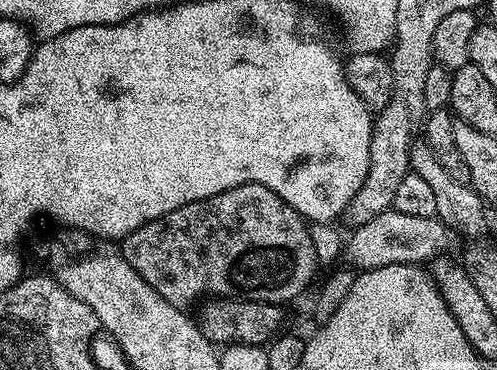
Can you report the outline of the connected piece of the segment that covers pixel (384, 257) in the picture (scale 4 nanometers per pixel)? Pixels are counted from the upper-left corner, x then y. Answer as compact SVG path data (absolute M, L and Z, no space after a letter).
M395 207L377 214L369 222L358 225L345 244L345 256L356 269L366 270L381 266L398 264L426 265L437 256L454 253L456 233L442 220L431 217L413 217L412 214L399 213Z

